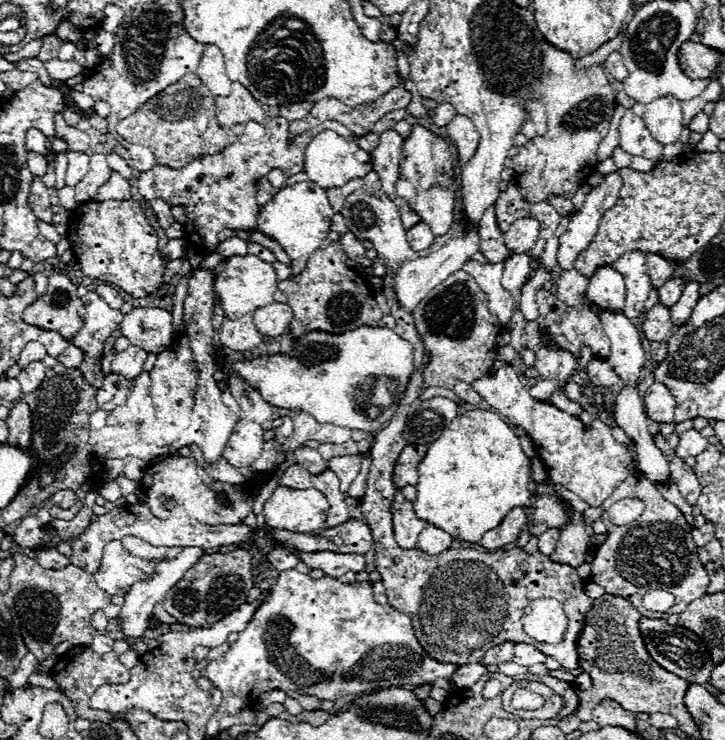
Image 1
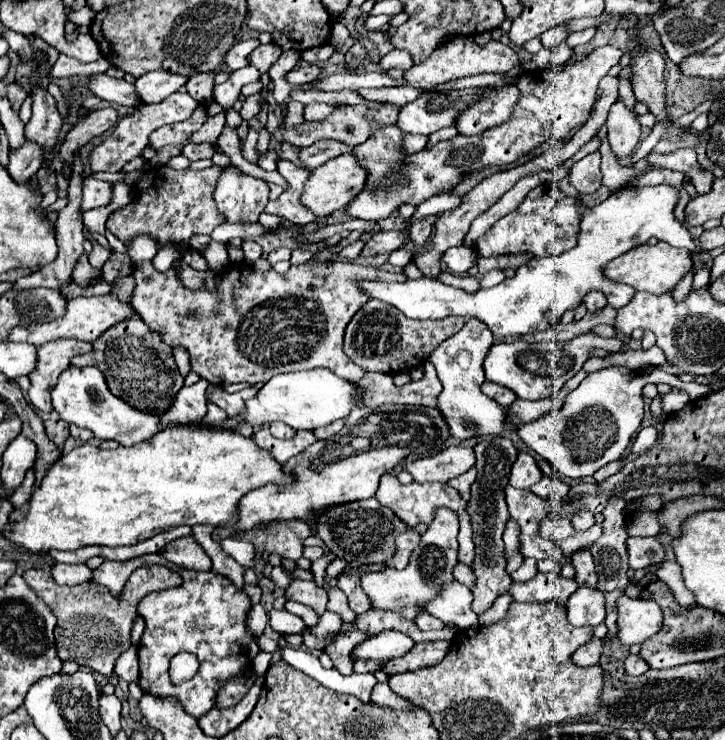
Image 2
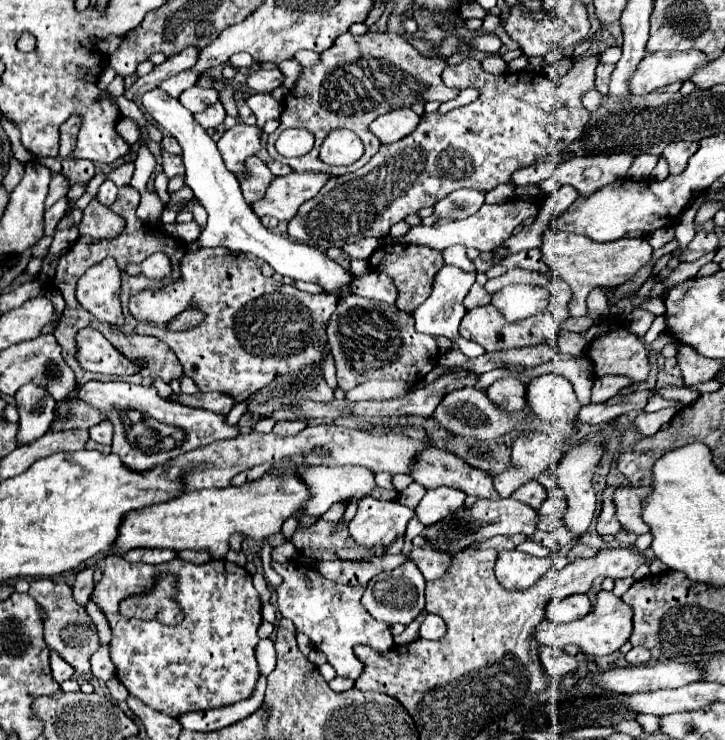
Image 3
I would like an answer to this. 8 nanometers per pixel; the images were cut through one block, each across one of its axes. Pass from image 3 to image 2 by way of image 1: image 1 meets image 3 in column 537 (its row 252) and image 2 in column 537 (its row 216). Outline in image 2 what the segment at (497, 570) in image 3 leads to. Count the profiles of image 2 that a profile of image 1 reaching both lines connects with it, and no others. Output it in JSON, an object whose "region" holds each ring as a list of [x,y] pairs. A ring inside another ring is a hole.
{"region":[[[538,572],[534,578],[526,580],[526,582],[512,582],[508,594],[516,600],[516,602],[558,602],[558,604],[566,604],[570,594],[578,588],[578,584],[574,580],[564,578],[558,572],[548,572],[542,574]]]}

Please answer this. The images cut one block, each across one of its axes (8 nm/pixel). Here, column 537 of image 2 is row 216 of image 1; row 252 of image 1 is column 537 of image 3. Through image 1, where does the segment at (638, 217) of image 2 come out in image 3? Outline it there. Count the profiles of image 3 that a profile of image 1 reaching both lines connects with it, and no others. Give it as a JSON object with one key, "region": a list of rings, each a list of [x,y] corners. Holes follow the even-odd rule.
{"region":[[[510,284],[492,294],[492,304],[500,308],[506,320],[522,320],[542,312],[550,304],[552,296],[546,288],[528,284]]]}

